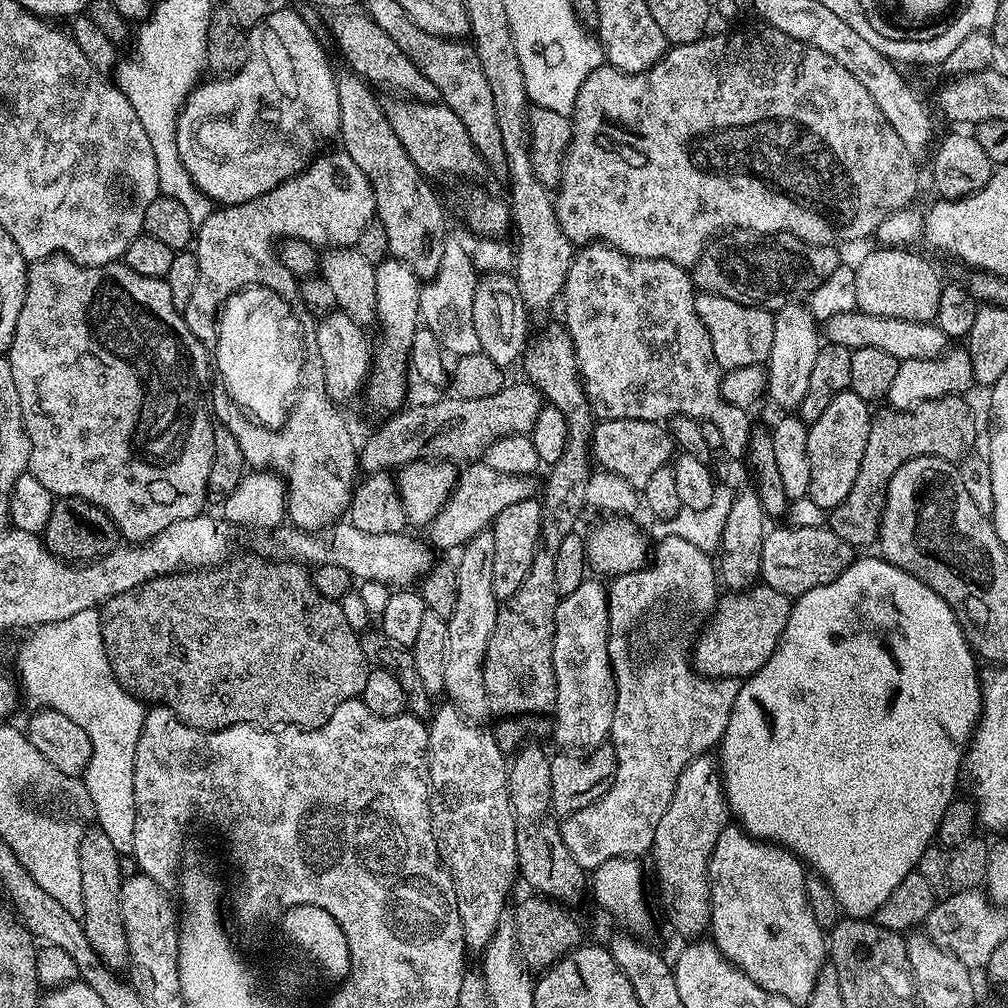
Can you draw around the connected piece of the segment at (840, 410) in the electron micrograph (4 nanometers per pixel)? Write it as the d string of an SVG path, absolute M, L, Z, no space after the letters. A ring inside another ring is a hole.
M851 390L838 394L830 406L814 423L807 425L806 458L810 460L810 482L807 496L814 506L830 510L846 498L854 478L858 476L858 466L866 450L866 442L872 416L868 414L869 401L858 398Z

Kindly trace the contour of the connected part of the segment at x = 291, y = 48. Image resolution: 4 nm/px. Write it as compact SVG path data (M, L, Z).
M285 6L266 19L259 20L257 24L251 25L248 32L248 57L246 62L237 72L231 73L227 78L212 78L207 82L201 82L188 93L184 105L180 107L180 117L176 119L176 141L178 142L178 154L182 158L182 166L188 171L188 177L195 182L196 189L204 196L208 196L217 205L241 204L250 198L258 198L270 190L274 190L282 182L286 182L292 176L304 171L312 163L317 155L319 146L323 140L328 140L337 135L340 130L340 99L336 89L337 73L332 72L332 64L324 53L322 45L316 41L317 33L300 17L299 11Z

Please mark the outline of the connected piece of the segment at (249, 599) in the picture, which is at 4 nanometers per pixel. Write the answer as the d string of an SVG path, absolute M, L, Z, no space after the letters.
M263 555L235 558L214 567L203 570L188 570L183 574L155 576L145 584L139 584L134 590L110 598L99 609L102 626L102 642L106 646L108 661L118 683L131 692L137 700L152 706L169 708L183 724L203 732L217 732L220 728L229 728L235 724L255 724L257 726L291 726L294 728L321 728L342 706L342 702L357 699L366 686L370 665L366 654L362 654L360 636L346 622L337 601L318 594L312 584L312 572L299 562L277 562Z

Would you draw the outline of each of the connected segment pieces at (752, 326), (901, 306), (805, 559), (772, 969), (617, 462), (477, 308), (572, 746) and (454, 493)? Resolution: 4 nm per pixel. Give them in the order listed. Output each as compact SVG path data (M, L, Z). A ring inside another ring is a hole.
M697 291L696 309L698 318L702 318L702 326L710 334L710 346L714 346L716 365L722 370L737 368L738 366L763 365L770 354L770 346L774 346L775 315L769 309L746 306L742 302L730 302L730 298L722 298L718 294Z
M876 246L855 265L854 294L856 307L866 314L902 318L927 324L938 314L938 298L942 279L936 268L918 253L904 246Z
M783 526L767 533L760 547L760 580L778 590L784 596L795 598L806 590L828 584L852 565L853 545L846 543L832 529L793 528Z
M739 826L724 827L708 859L712 943L724 959L742 969L755 984L797 1006L807 1005L814 982L826 963L826 932L814 922L810 902L806 902L805 875L806 868L799 856L779 844L758 840Z
M638 418L601 420L592 434L590 456L603 471L620 475L637 490L643 490L650 474L665 467L677 451L676 443L663 423Z
M485 273L479 277L474 292L474 300L471 306L474 321L474 332L478 337L480 351L495 362L496 365L508 368L514 362L517 363L523 355L528 344L526 334L528 332L528 311L522 302L521 292L518 290L517 282L509 273Z
M585 578L578 586L578 590L574 590L574 594L563 597L556 606L556 625L554 626L554 678L556 679L554 713L556 712L556 725L552 728L552 736L564 747L561 748L564 750L591 750L597 748L609 739L612 731L613 698L616 696L616 684L612 680L612 667L608 657L608 590L603 583L600 585L598 581L592 579L596 578Z
M468 462L459 469L456 477L456 484L451 492L448 493L448 500L442 506L442 510L438 510L438 514L433 520L426 525L426 540L433 549L453 548L459 549L467 542L471 536L485 531L496 519L498 514L502 514L502 510L506 510L506 506L514 506L514 502L522 502L523 500L533 499L538 492L538 486L534 484L535 479L529 475L512 475L510 473L502 473L501 470L494 470L483 462Z

